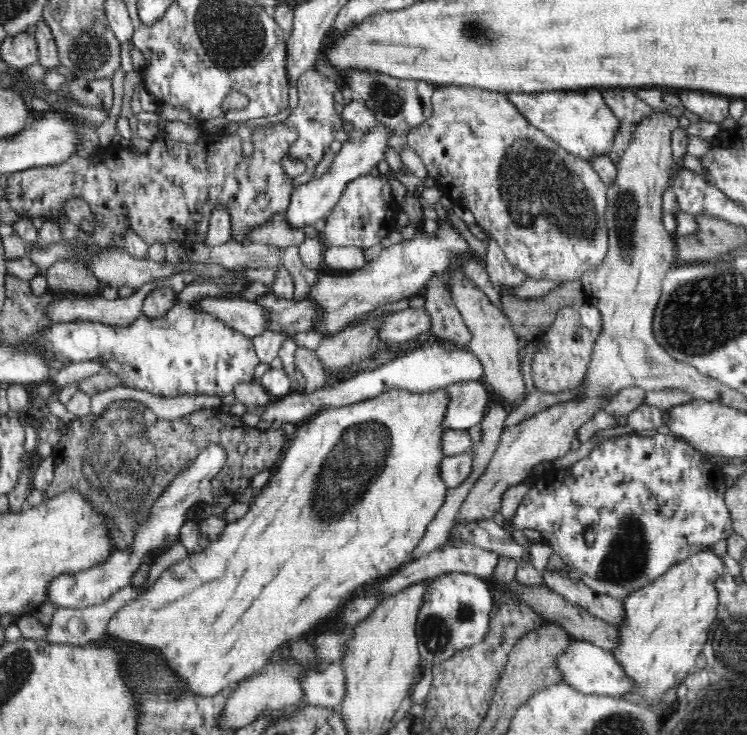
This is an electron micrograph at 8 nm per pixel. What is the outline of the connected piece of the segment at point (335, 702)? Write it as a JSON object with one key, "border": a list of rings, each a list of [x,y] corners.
{"border":[[[331,662],[322,671],[306,671],[299,678],[308,705],[322,705],[341,710],[341,702],[346,694],[345,674],[340,662]]]}

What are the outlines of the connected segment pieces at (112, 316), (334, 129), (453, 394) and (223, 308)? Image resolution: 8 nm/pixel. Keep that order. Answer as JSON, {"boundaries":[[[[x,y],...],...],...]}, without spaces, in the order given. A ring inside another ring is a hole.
{"boundaries":[[[[181,272],[176,273],[174,276],[167,276],[166,278],[158,278],[152,282],[146,282],[144,286],[137,288],[133,294],[130,294],[128,298],[119,298],[118,300],[105,300],[103,297],[92,297],[89,299],[82,298],[64,298],[56,303],[51,303],[48,307],[44,308],[44,315],[48,317],[48,321],[59,322],[101,322],[108,326],[130,326],[136,316],[142,313],[143,302],[148,296],[149,292],[161,287],[170,287],[173,289],[176,295],[183,290],[186,285],[189,285],[192,281],[197,280],[199,276],[196,276],[194,272]]],[[[313,67],[301,74],[297,84],[298,104],[284,122],[296,129],[298,133],[298,138],[290,145],[288,157],[302,160],[307,165],[308,170],[313,171],[316,165],[320,164],[324,155],[331,150],[330,146],[334,140],[343,143],[355,138],[356,135],[360,135],[360,132],[356,131],[349,137],[342,129],[342,119],[334,107],[334,93],[338,89],[338,84],[334,79],[324,77]]],[[[484,380],[458,381],[445,390],[448,406],[441,422],[444,429],[467,430],[481,422],[492,394]]],[[[202,298],[197,308],[203,314],[211,314],[244,336],[255,337],[268,331],[269,310],[260,307],[256,302],[229,298]]]]}

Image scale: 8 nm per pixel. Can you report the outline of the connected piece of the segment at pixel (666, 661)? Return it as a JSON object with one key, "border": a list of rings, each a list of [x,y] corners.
{"border":[[[710,549],[699,551],[686,561],[674,564],[665,574],[643,586],[636,592],[628,594],[622,600],[624,607],[624,622],[618,625],[620,644],[611,653],[624,669],[635,687],[633,692],[642,696],[651,706],[660,704],[662,696],[679,685],[695,669],[696,658],[702,653],[709,631],[715,627],[714,622],[718,608],[718,591],[715,582],[726,572],[722,558],[716,557]]]}

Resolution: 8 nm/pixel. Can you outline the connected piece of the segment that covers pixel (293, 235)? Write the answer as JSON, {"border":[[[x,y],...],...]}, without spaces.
{"border":[[[276,213],[269,221],[254,227],[246,240],[252,243],[275,245],[276,247],[299,246],[307,235],[304,228],[290,226],[284,219],[284,213]]]}

